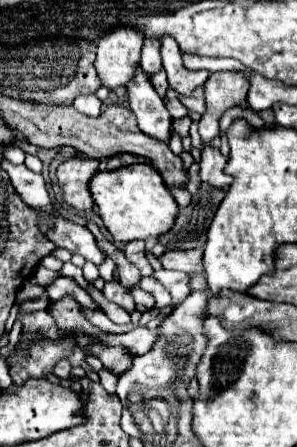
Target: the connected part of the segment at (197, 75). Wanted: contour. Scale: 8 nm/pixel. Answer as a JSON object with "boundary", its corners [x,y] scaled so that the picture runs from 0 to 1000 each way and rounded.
{"boundary":[[[556,81],[542,89],[542,134],[569,174],[569,197],[582,197],[603,215],[650,215],[663,192],[684,192],[704,174],[697,157],[636,157],[616,143],[603,103],[582,85]]]}

